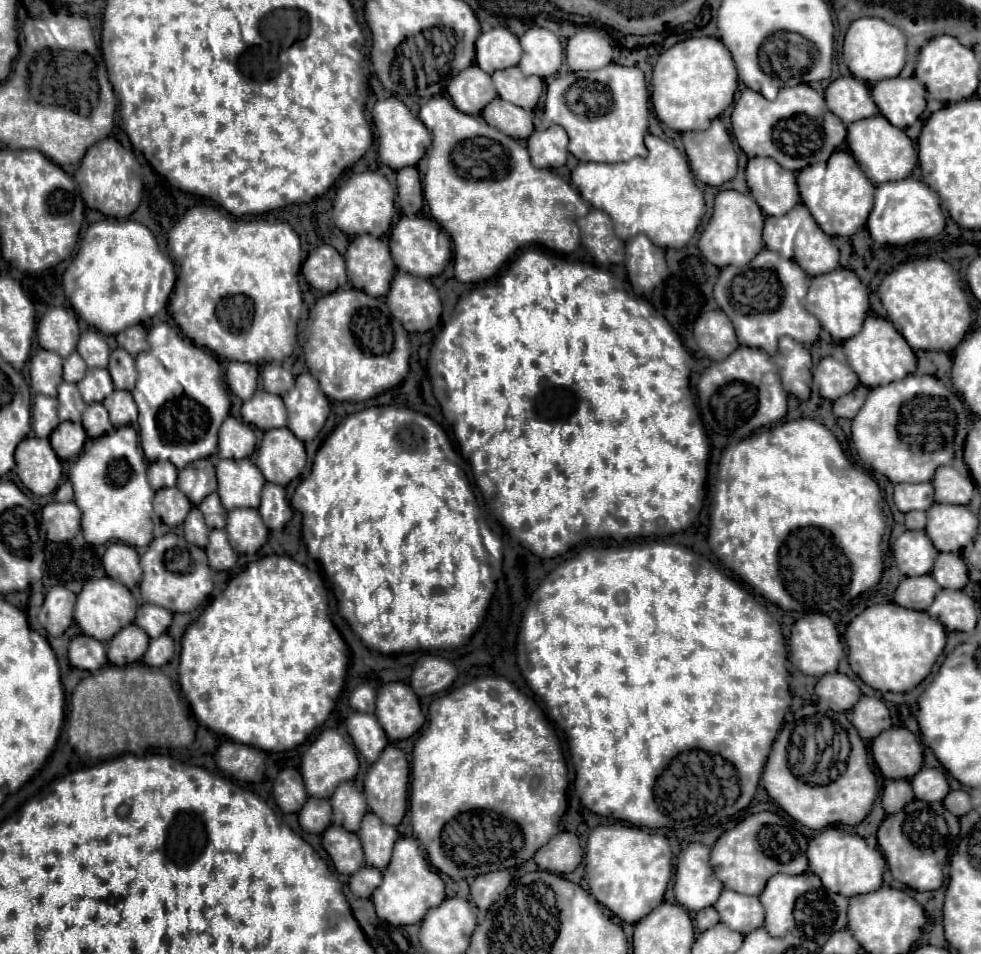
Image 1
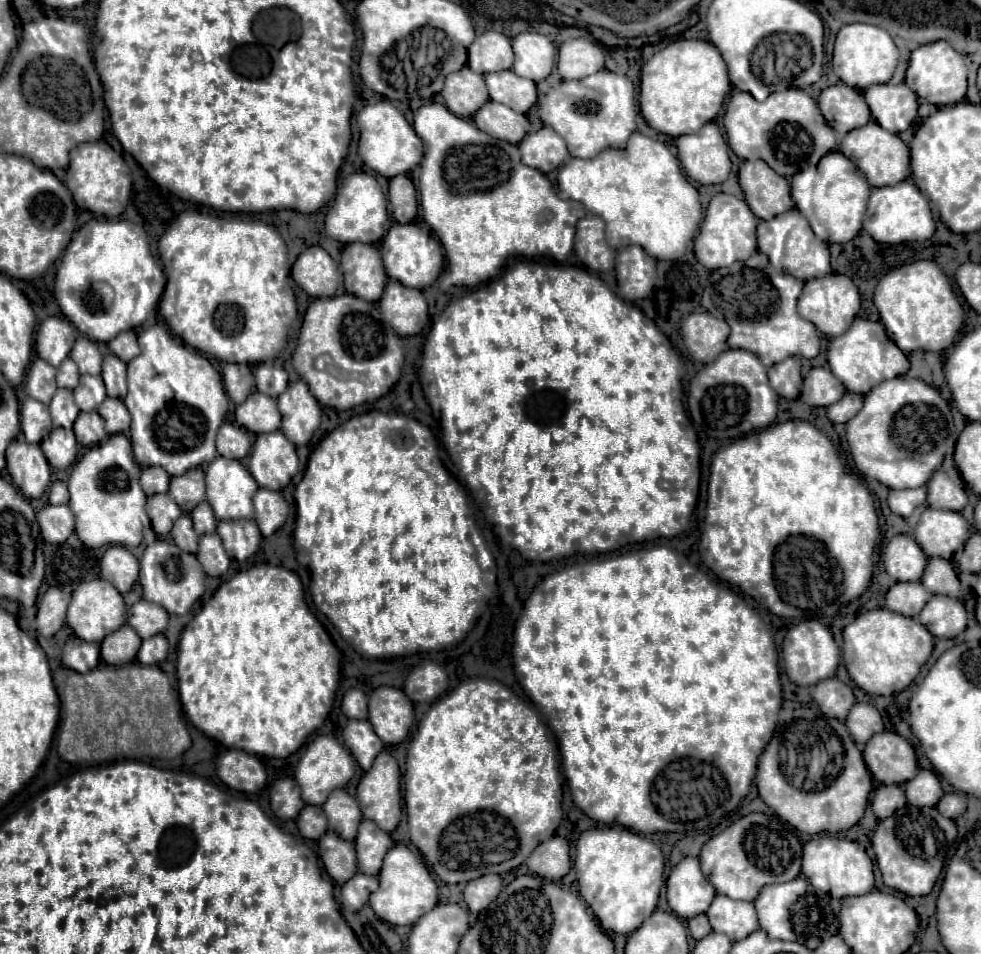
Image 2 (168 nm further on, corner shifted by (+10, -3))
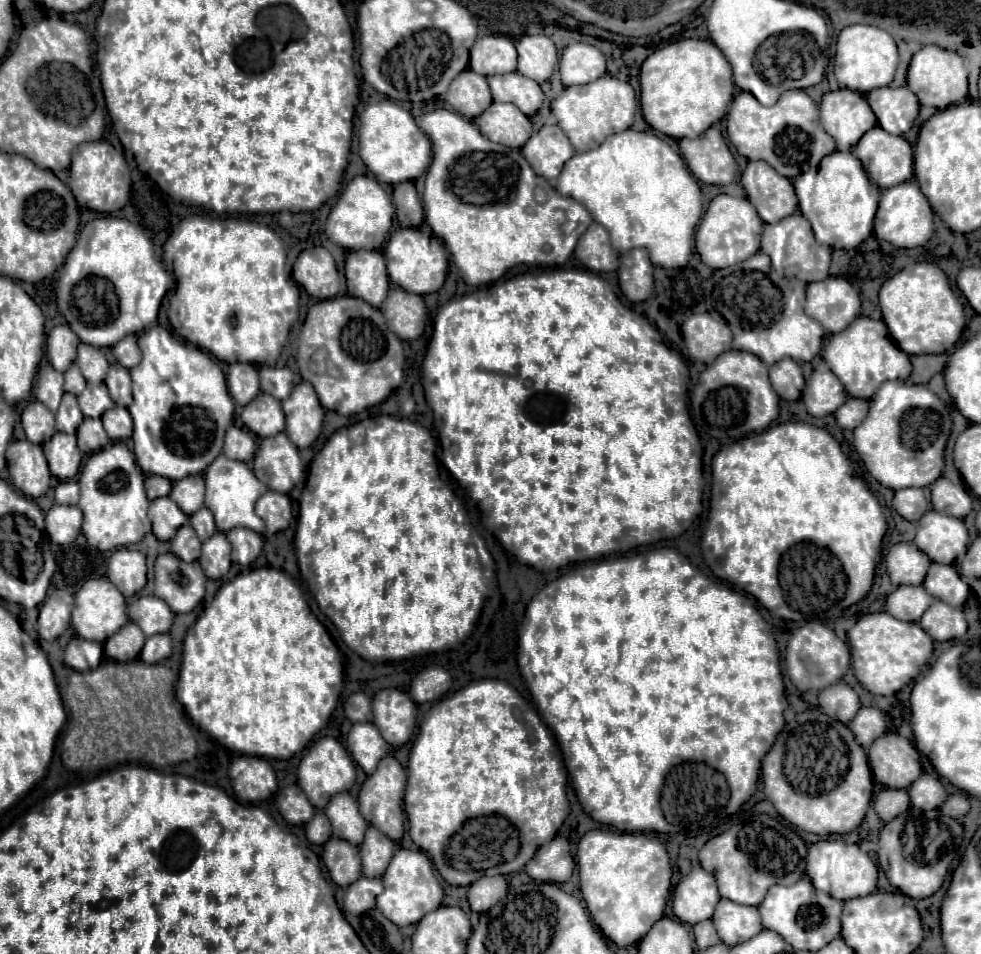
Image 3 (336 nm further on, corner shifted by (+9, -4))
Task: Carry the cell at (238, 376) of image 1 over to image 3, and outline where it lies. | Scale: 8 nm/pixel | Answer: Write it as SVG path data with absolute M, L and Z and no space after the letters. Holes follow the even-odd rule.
M230 364L226 382L230 396L242 406L252 402L260 390L258 370L254 364Z

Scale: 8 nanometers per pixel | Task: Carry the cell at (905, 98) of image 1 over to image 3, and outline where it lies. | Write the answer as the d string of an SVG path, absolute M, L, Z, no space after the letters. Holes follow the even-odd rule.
M906 86L902 88L876 88L866 94L870 108L878 118L878 126L882 126L890 134L906 134L920 110L918 98Z

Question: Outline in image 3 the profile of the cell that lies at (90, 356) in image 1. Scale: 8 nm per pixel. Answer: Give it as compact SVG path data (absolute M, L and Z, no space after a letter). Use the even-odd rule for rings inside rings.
M80 344L76 362L78 362L78 368L82 370L82 376L86 378L86 382L98 384L98 382L106 380L106 370L110 364L108 364L108 360L100 348Z

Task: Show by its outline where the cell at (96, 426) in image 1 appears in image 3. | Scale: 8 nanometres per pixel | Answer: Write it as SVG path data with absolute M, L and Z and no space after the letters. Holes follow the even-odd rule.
M84 418L82 426L78 428L78 448L86 454L92 454L108 444L108 436L102 428L102 422L98 418Z

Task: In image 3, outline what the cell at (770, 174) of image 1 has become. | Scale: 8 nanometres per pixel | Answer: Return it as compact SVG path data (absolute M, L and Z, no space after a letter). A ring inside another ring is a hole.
M762 160L748 162L746 170L742 172L742 186L760 218L768 224L776 224L798 210L798 198L792 182L782 178Z

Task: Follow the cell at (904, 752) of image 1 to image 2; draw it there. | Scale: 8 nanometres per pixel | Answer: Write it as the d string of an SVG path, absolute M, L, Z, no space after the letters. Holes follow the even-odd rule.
M891 731L873 735L863 749L863 757L873 779L883 785L901 785L919 771L911 743Z

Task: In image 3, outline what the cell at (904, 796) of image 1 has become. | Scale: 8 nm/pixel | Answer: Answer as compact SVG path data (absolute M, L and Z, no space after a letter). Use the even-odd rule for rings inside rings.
M884 788L876 800L874 800L874 810L878 812L878 816L884 822L894 820L898 814L906 812L910 806L910 796L906 790L892 790L892 788Z

